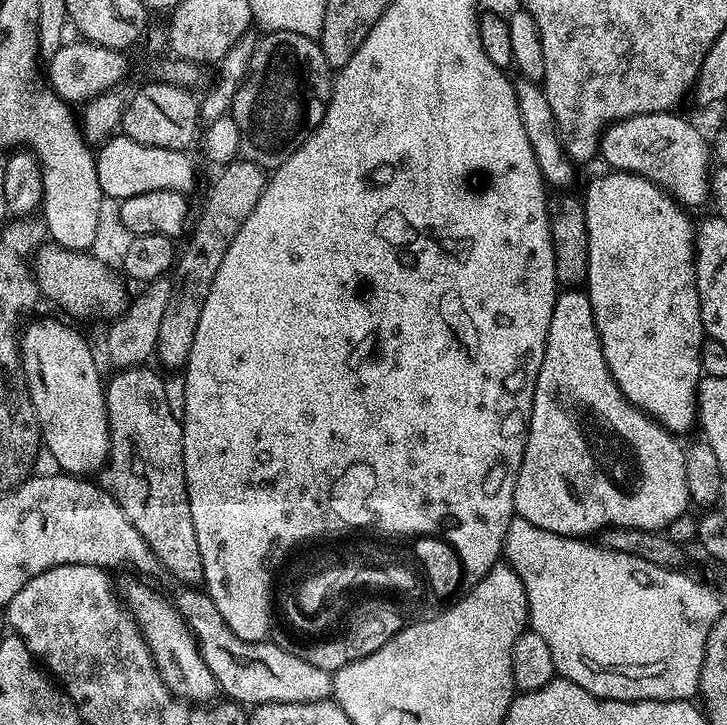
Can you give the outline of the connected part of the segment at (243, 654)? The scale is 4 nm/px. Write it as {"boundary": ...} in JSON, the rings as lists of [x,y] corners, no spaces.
{"boundary":[[[242,639],[240,644],[201,644],[198,650],[207,669],[214,674],[219,691],[236,703],[255,706],[270,701],[320,700],[322,674],[318,666],[313,666],[310,662],[292,660],[287,647],[280,647],[270,641],[256,643]]]}

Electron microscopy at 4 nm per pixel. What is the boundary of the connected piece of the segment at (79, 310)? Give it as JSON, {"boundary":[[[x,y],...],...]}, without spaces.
{"boundary":[[[45,242],[34,253],[36,284],[41,293],[76,316],[121,316],[130,303],[129,285],[119,271],[91,251],[66,250],[54,242]]]}

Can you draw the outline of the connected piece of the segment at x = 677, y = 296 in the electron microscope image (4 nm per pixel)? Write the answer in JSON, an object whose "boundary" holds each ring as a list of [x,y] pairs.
{"boundary":[[[619,170],[605,171],[605,176],[600,176],[592,185],[589,186],[585,192],[582,192],[582,199],[584,202],[584,209],[586,210],[586,234],[590,238],[590,262],[588,263],[588,279],[586,281],[586,291],[590,298],[590,306],[594,310],[594,322],[596,323],[596,329],[598,330],[598,338],[602,342],[602,354],[606,358],[606,366],[610,370],[612,377],[618,386],[622,390],[622,394],[627,400],[631,401],[636,408],[641,408],[645,414],[654,417],[663,428],[667,428],[669,432],[673,434],[681,434],[680,432],[688,432],[698,420],[698,409],[696,407],[696,392],[700,388],[700,381],[702,379],[702,373],[700,370],[700,347],[704,345],[706,339],[706,333],[702,326],[702,318],[700,317],[700,295],[696,289],[696,233],[694,231],[694,220],[691,220],[687,216],[685,205],[681,204],[671,192],[665,191],[663,188],[659,188],[654,182],[647,180],[646,178],[639,176],[634,172],[622,172]]]}

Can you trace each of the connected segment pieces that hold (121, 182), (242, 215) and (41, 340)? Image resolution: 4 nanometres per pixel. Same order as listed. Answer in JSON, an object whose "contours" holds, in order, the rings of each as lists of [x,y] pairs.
{"contours":[[[[113,134],[99,145],[95,153],[98,186],[102,186],[109,201],[119,202],[137,194],[150,194],[150,190],[174,190],[185,194],[196,186],[196,164],[187,151],[162,146],[142,146],[134,138]]],[[[237,158],[230,164],[223,165],[219,169],[216,181],[212,184],[212,189],[208,192],[208,197],[204,200],[204,209],[200,212],[200,218],[195,219],[194,227],[187,237],[188,245],[182,248],[178,259],[170,272],[172,285],[170,286],[170,300],[166,302],[166,310],[162,317],[162,326],[158,329],[158,342],[156,343],[155,355],[160,356],[160,360],[172,370],[180,370],[187,365],[190,346],[194,346],[194,334],[198,330],[198,318],[202,318],[202,306],[206,306],[206,294],[210,294],[210,286],[214,286],[214,274],[218,274],[218,266],[222,266],[222,258],[226,258],[226,250],[230,250],[230,242],[234,242],[234,234],[246,222],[250,216],[250,210],[258,202],[266,183],[265,169],[258,167],[254,162],[243,158]]],[[[36,320],[25,323],[20,333],[20,368],[28,393],[38,414],[40,435],[46,452],[56,459],[61,473],[81,478],[91,477],[108,463],[110,434],[108,433],[108,407],[104,401],[105,381],[100,381],[100,368],[96,356],[82,333],[60,320]]]]}

